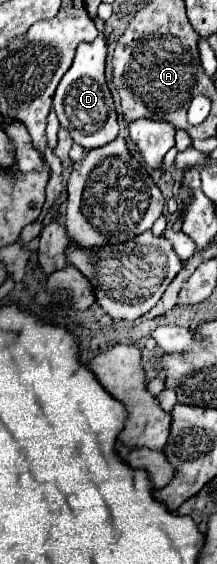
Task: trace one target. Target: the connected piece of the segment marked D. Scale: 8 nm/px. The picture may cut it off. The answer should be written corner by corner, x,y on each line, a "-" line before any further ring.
95,21
97,25
97,37
87,43
79,43
77,55
73,59
71,69
63,75
55,97
53,97
53,107
59,117
61,127
65,127
73,141
79,143
85,149
95,149
103,147
109,141
113,141
119,133
119,123
117,123
117,111
113,105
111,91
107,87
105,79
105,59
107,59
107,39
105,39
105,21

